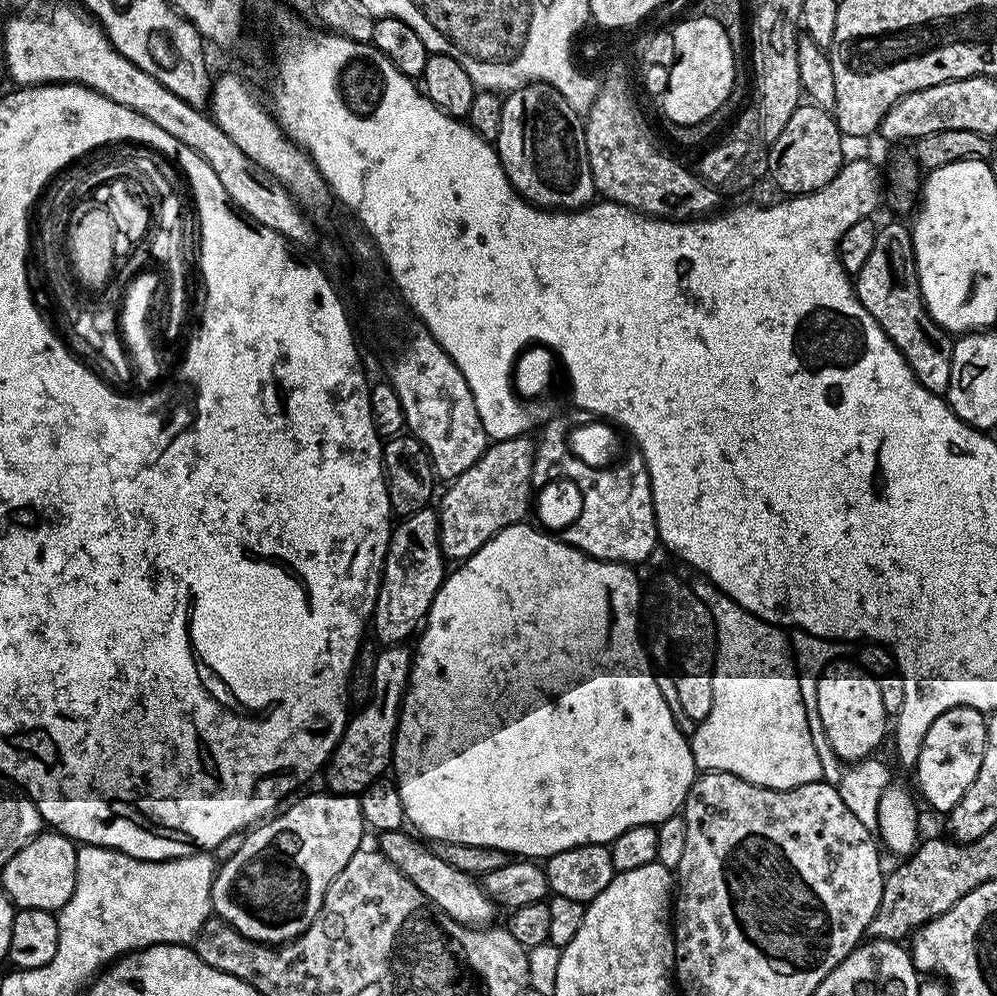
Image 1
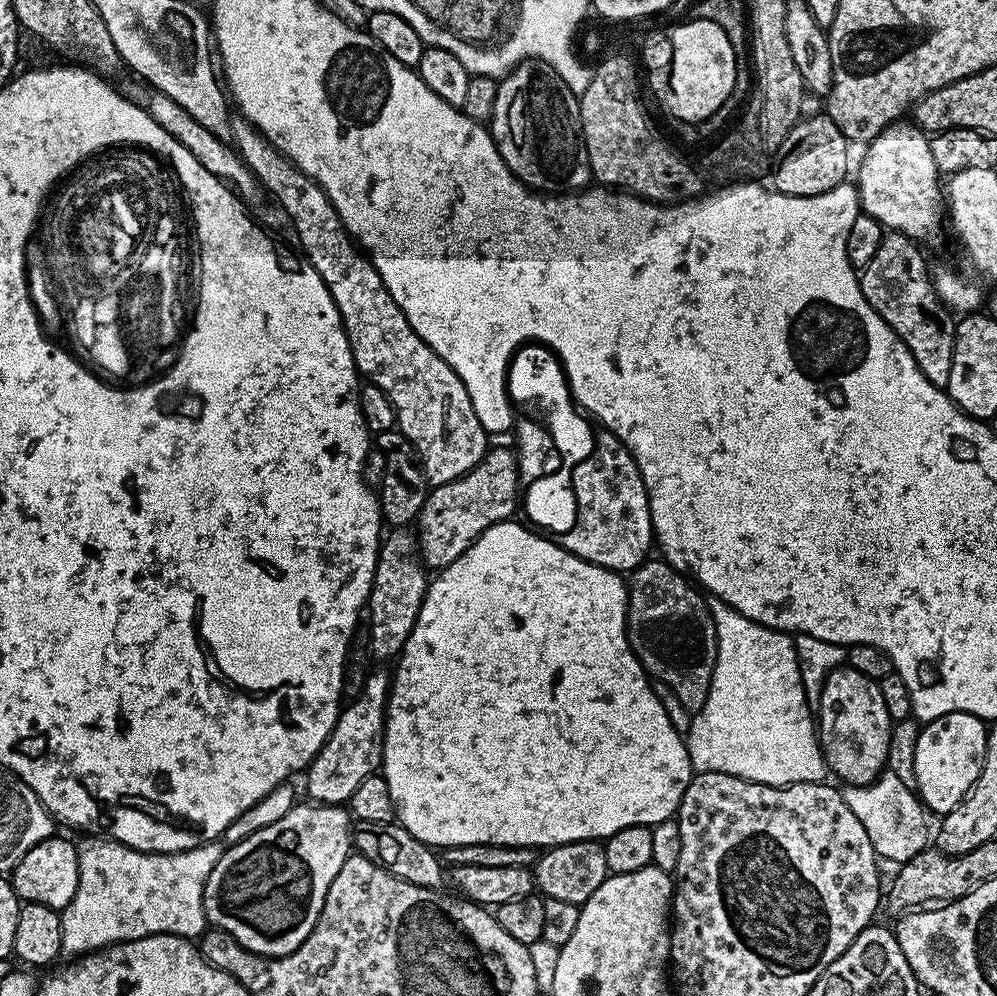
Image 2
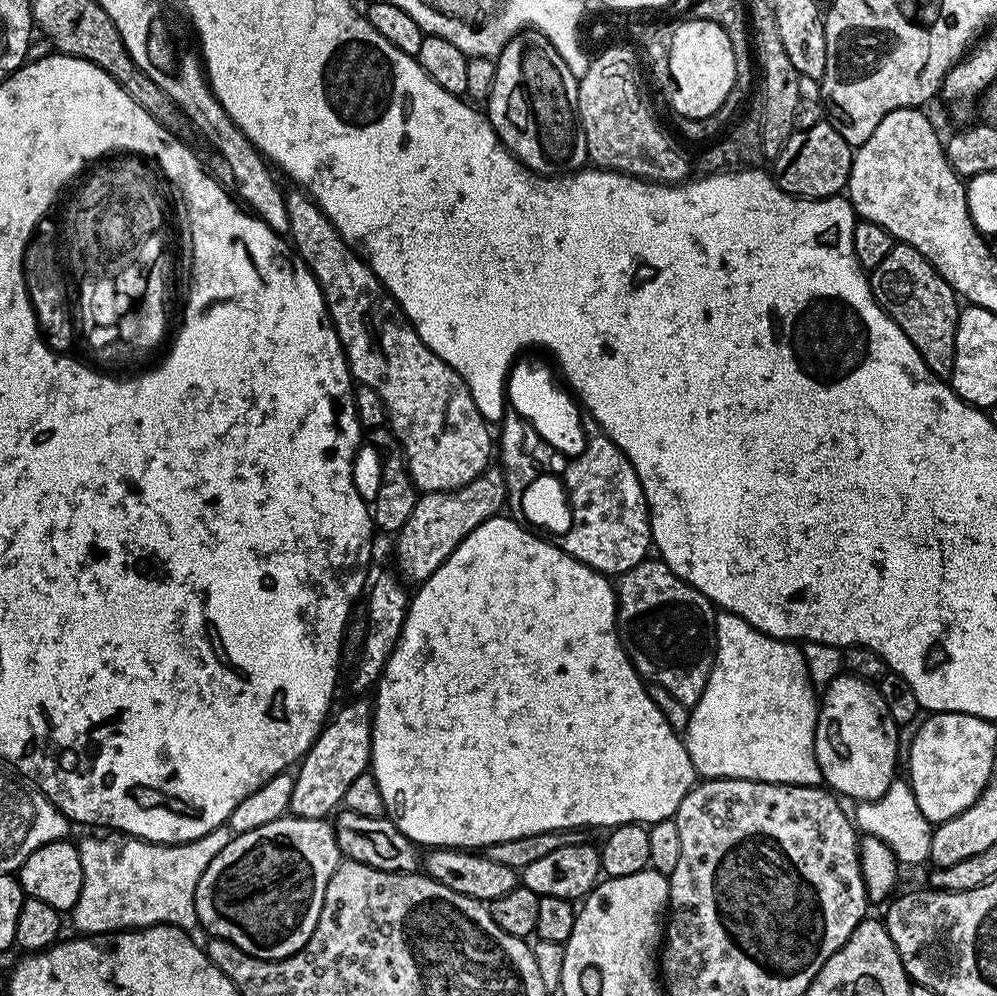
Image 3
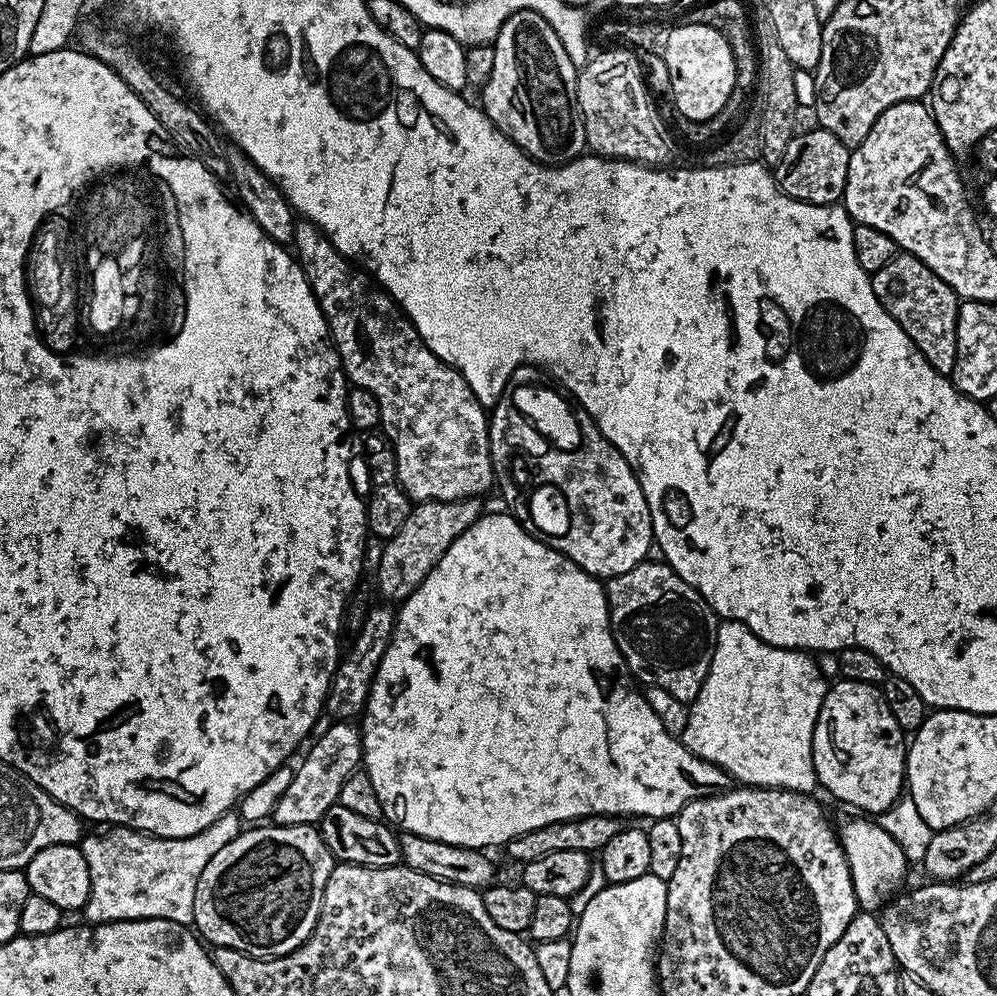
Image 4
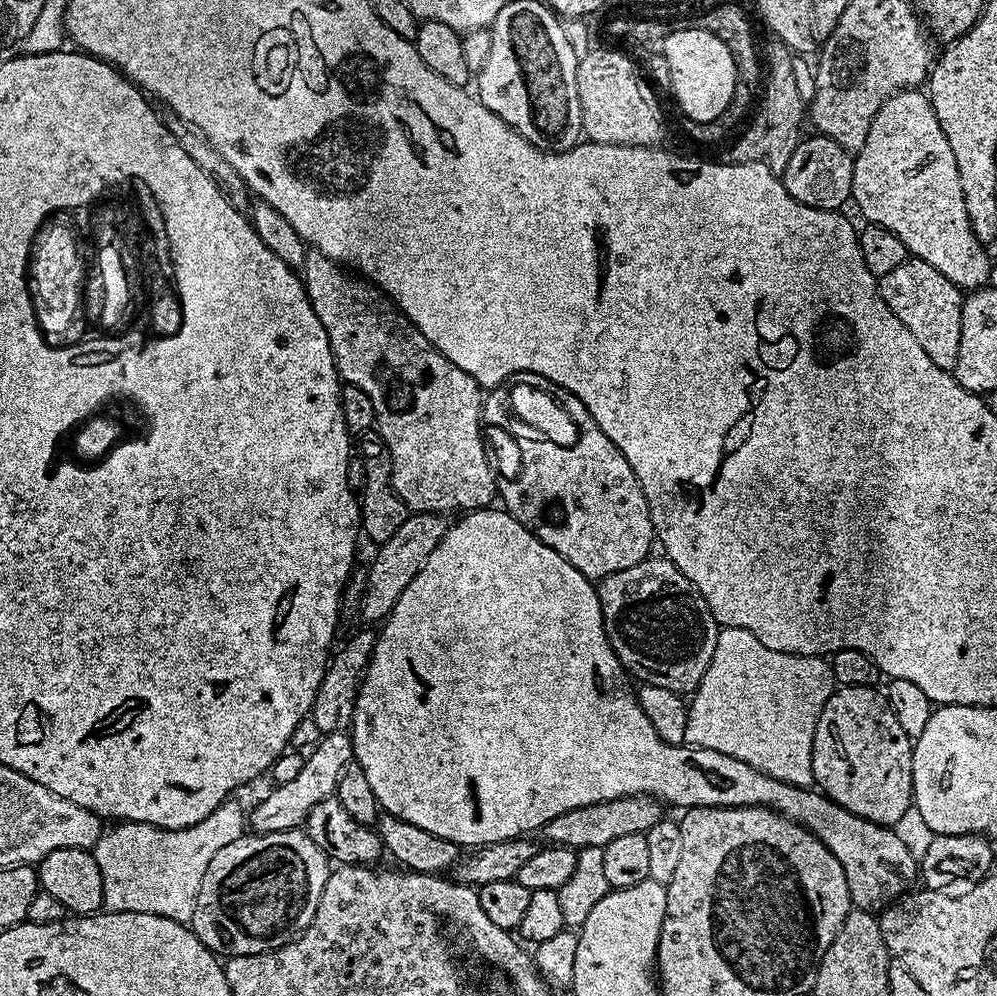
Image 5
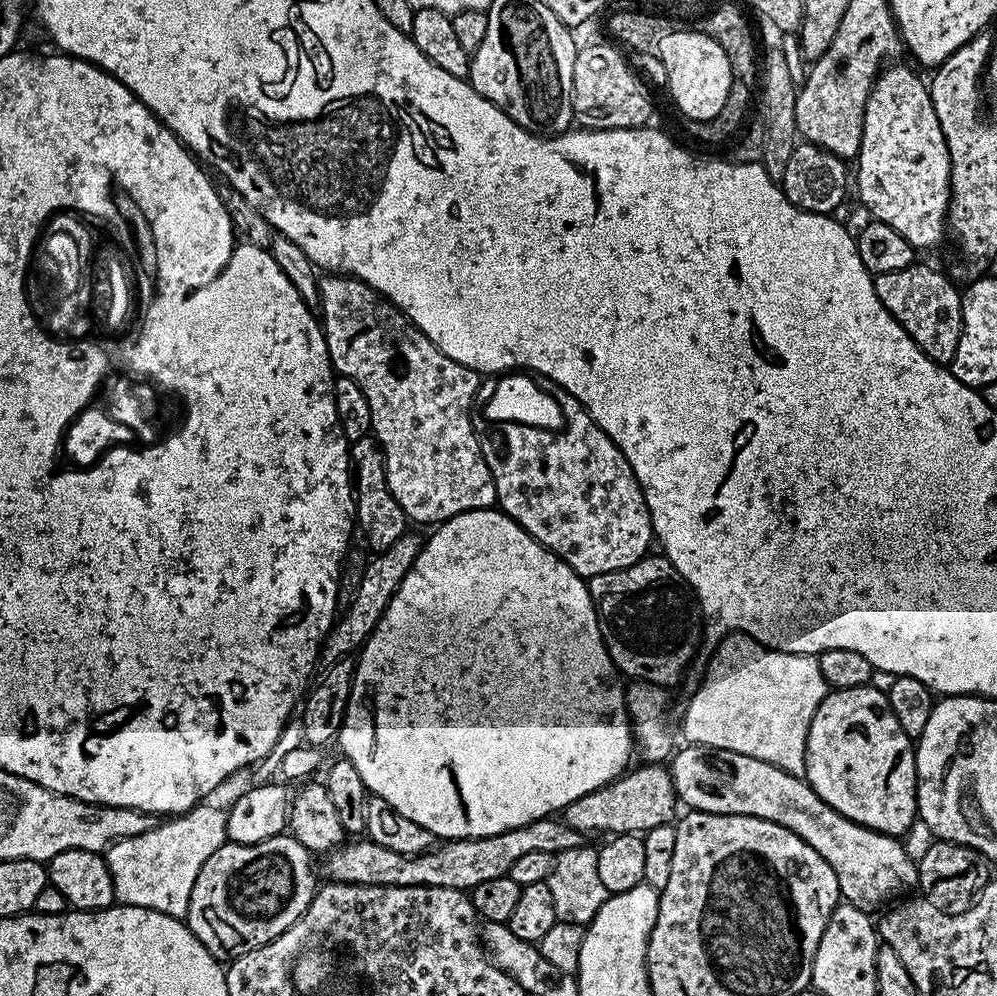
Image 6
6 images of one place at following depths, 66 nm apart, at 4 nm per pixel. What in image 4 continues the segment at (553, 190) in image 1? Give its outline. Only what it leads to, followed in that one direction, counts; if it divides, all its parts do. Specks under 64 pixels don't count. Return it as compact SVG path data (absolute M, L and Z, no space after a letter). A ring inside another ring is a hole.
M534 10L512 12L498 30L496 39L491 45L494 50L494 70L484 83L482 107L502 134L506 134L528 156L533 156L541 164L567 164L576 159L586 148L584 123L580 117L580 107L576 97L576 78L578 70L570 62L570 54L562 46L554 26Z

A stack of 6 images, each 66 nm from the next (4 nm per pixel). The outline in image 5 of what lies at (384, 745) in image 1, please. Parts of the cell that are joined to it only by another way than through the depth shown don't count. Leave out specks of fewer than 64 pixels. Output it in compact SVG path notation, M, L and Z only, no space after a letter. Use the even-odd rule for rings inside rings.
M347 731L329 732L323 737L324 740L312 753L308 752L302 770L299 771L296 778L291 779L285 784L276 784L273 792L268 792L253 808L247 813L246 820L250 825L253 833L258 832L285 832L291 828L300 828L305 823L310 814L310 810L314 810L314 806L318 806L318 802L322 802L327 796L335 793L338 786L338 778L342 774L342 770L347 764L353 763L352 754L352 737Z

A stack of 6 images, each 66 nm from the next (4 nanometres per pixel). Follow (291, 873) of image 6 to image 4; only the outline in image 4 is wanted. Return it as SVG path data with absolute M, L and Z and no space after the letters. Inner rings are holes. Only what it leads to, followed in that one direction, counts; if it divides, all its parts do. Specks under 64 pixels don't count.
M275 822L269 823L268 825L270 825L269 828L262 828L266 826L249 827L247 830L241 831L240 835L234 838L234 842L226 842L226 846L222 846L222 850L218 850L218 854L214 854L214 858L210 858L210 862L206 862L206 870L202 870L202 874L198 878L198 890L194 890L194 918L192 919L192 924L194 925L195 931L209 945L218 948L233 948L239 952L245 952L248 956L259 956L261 958L285 956L286 954L290 954L298 946L302 946L306 942L306 938L310 938L310 934L318 922L318 914L322 906L326 882L330 878L334 867L330 850L325 846L323 838L320 837L319 827L311 824L286 826L285 824Z

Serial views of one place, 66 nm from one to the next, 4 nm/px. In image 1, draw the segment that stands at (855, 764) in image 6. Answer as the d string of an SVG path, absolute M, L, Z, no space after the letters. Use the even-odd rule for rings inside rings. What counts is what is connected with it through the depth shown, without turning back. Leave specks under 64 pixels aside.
M848 662L828 663L817 678L818 714L821 715L826 738L838 758L843 762L857 762L867 760L876 752L875 748L884 740L884 731L887 728L889 731L890 717L886 714L886 706L882 706L882 693L878 690L879 679L864 672L855 663L844 663Z

